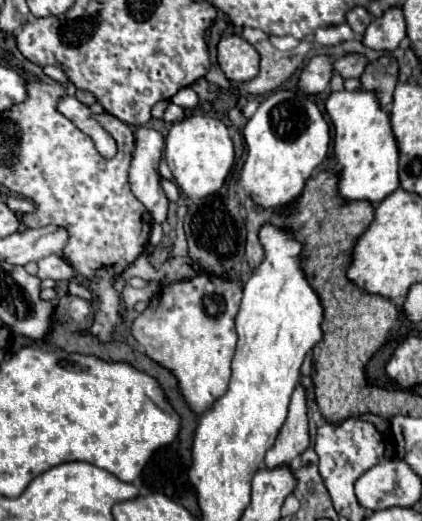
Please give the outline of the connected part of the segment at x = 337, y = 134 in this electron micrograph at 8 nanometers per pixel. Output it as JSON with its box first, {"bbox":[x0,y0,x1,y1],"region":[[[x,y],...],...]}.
{"bbox":[326,91,398,203],"region":[[[338,91],[326,101],[326,113],[334,125],[334,157],[340,165],[338,195],[344,201],[380,203],[398,189],[398,147],[392,135],[390,117],[378,105],[372,91]]]}

